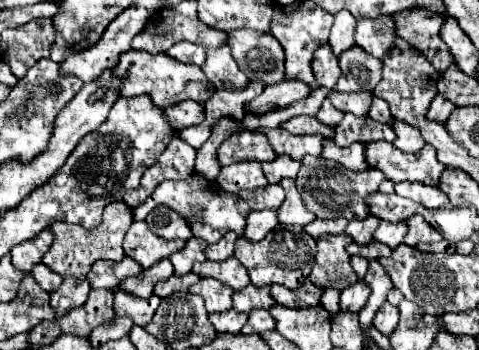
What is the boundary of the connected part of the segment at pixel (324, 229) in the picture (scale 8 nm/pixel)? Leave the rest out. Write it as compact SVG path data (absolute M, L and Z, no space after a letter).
M314 219L312 223L308 223L308 225L304 227L304 231L306 231L310 237L318 239L320 235L326 235L326 233L342 233L342 231L344 231L344 227L340 227L340 225L338 225L338 221Z

